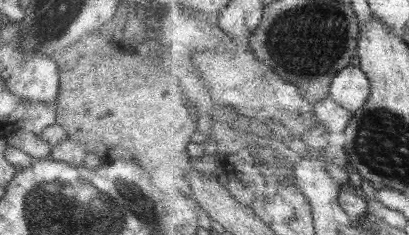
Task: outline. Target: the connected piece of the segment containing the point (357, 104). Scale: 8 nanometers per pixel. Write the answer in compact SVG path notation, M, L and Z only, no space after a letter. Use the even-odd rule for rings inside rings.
M357 64L341 70L330 85L330 96L341 107L355 113L366 105L371 93L372 82Z

